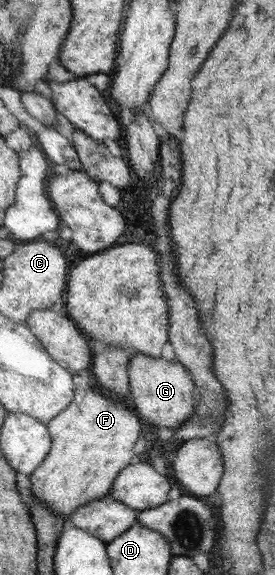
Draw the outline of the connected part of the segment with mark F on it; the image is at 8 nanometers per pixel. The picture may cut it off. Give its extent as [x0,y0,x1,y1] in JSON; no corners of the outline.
[29,384,143,521]

